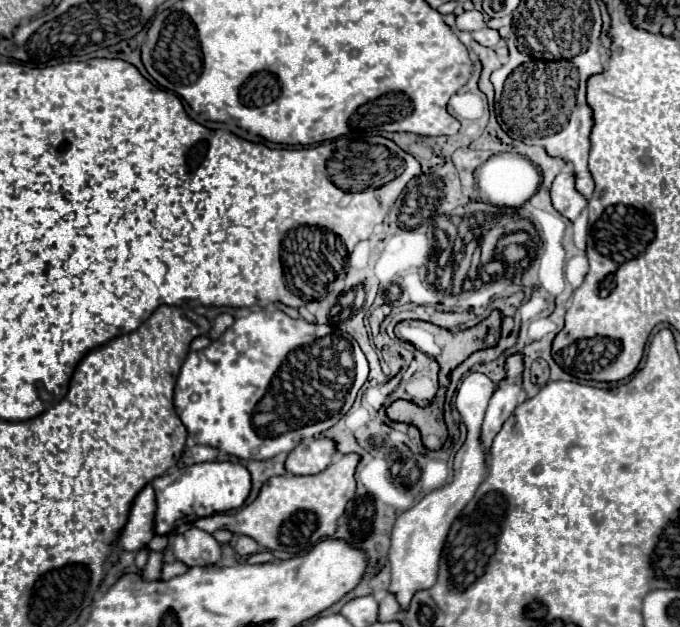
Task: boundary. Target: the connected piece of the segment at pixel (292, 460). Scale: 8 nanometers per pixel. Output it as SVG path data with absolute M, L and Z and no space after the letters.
M320 437L320 439L304 439L300 445L296 445L284 467L288 475L314 475L328 467L336 453L334 441Z

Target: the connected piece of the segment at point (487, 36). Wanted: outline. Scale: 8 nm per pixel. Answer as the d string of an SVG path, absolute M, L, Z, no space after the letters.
M484 27L484 29L480 29L480 31L474 31L472 37L474 37L480 45L484 45L484 47L496 47L498 41L500 41L500 33L498 33L496 29L490 29L490 27Z

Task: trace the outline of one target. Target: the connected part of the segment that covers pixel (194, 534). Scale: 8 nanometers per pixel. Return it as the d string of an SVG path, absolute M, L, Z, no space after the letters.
M188 529L182 535L176 535L172 541L172 551L178 561L188 567L212 565L220 559L220 543L202 529Z

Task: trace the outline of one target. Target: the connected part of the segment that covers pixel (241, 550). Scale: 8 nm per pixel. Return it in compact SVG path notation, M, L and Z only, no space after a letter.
M246 535L238 537L238 543L236 543L236 553L238 555L252 555L256 551L258 551L258 543L252 537L246 537Z

